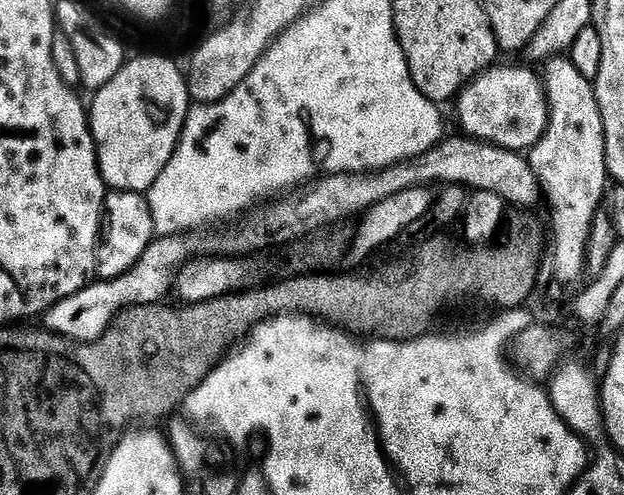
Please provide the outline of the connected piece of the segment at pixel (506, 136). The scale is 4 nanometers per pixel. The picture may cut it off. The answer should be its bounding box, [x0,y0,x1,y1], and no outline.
[456,66,550,152]

